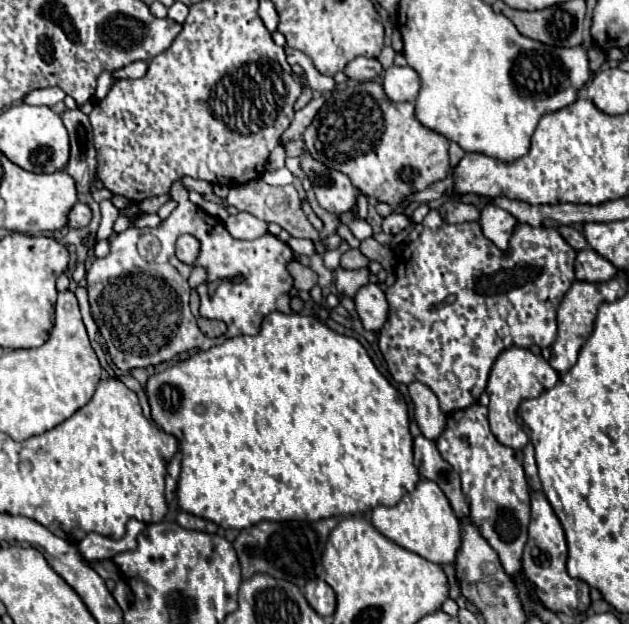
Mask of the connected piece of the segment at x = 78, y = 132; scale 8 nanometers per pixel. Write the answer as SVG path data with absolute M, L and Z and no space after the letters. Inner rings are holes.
M80 109L66 111L62 121L70 135L70 161L66 165L68 175L74 179L80 193L88 193L96 179L96 149L92 143L92 127L88 115Z

